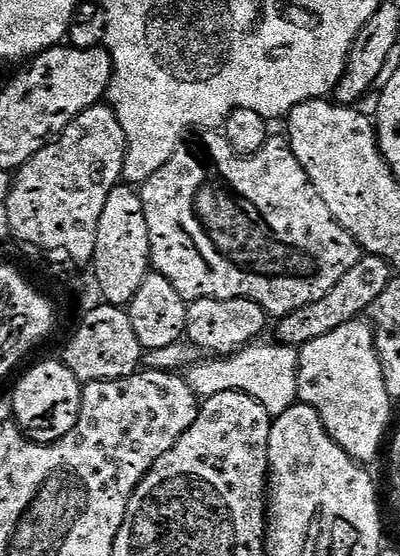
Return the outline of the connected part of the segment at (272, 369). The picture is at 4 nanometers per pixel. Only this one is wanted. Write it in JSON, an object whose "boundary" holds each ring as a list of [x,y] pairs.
{"boundary":[[[251,344],[236,354],[219,357],[217,360],[199,361],[189,367],[188,381],[199,399],[205,400],[216,396],[220,392],[240,392],[252,396],[272,416],[285,412],[289,406],[298,402],[298,350],[292,346],[273,344],[274,346],[262,346],[263,344]]]}

